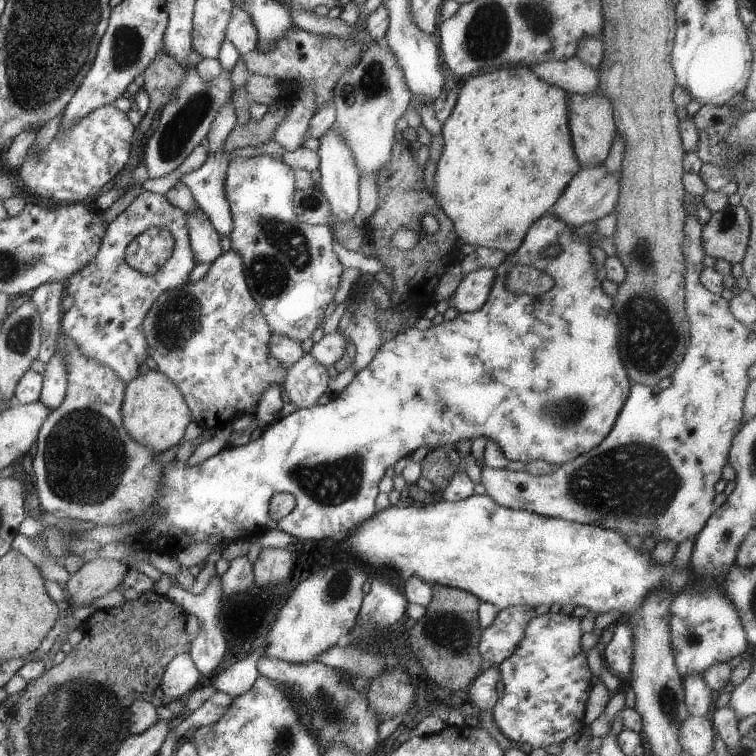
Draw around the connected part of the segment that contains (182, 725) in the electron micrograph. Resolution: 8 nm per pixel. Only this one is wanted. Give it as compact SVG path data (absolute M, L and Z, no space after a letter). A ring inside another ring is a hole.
M220 690L204 701L201 706L195 709L190 715L178 718L174 724L175 741L179 740L183 734L191 727L202 727L217 722L227 706L231 703L231 697Z

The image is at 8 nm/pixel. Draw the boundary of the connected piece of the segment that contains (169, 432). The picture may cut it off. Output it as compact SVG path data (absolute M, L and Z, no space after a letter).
M151 370L147 374L138 374L125 384L120 416L124 432L153 455L162 454L175 444L179 444L185 426L193 421L193 416L175 384L172 384L161 372Z

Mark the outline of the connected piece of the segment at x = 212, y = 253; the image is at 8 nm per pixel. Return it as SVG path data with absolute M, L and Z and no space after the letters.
M201 209L191 210L187 216L187 232L195 264L211 264L223 251L218 232L211 226Z

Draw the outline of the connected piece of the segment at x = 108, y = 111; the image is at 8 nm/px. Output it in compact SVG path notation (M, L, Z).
M115 106L95 108L64 131L56 133L42 149L28 151L15 174L27 192L57 204L78 203L86 198L95 198L97 192L126 164L133 132L134 128L126 114Z

